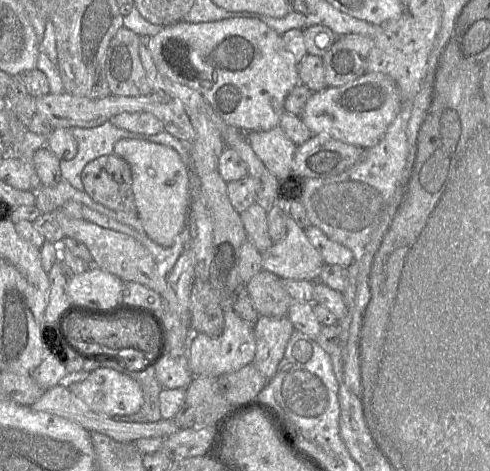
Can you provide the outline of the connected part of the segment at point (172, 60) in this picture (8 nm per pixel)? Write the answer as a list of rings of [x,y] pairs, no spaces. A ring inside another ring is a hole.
[[[230,17],[197,24],[180,20],[150,37],[149,50],[162,76],[199,92],[226,124],[244,132],[269,131],[279,126],[285,112],[285,100],[300,83],[299,65],[285,48],[282,37],[262,21],[253,18]]]

